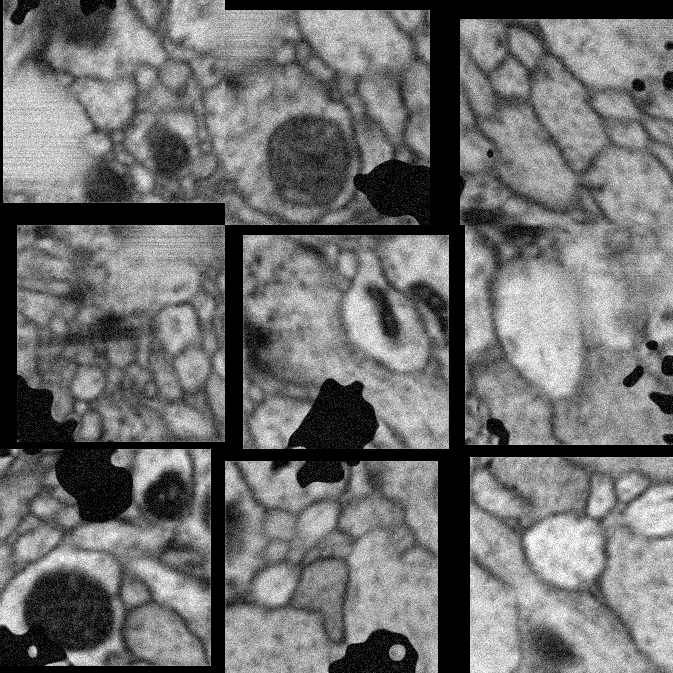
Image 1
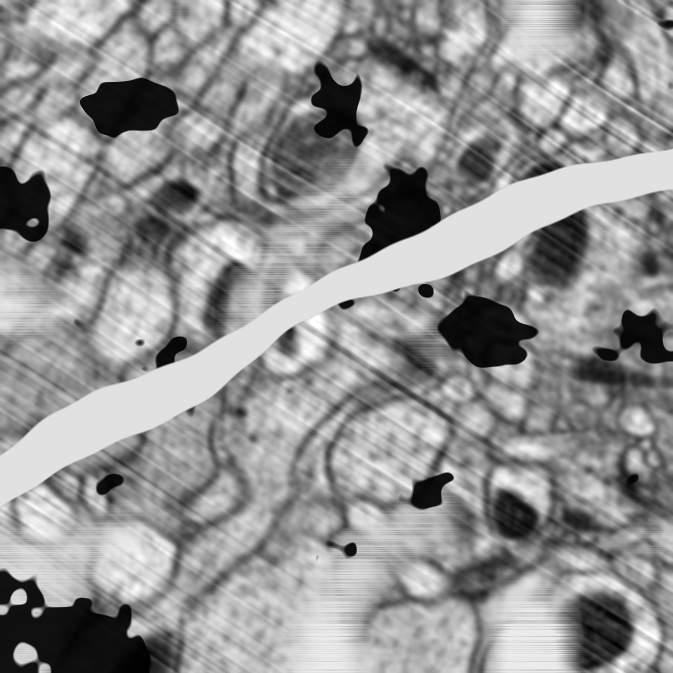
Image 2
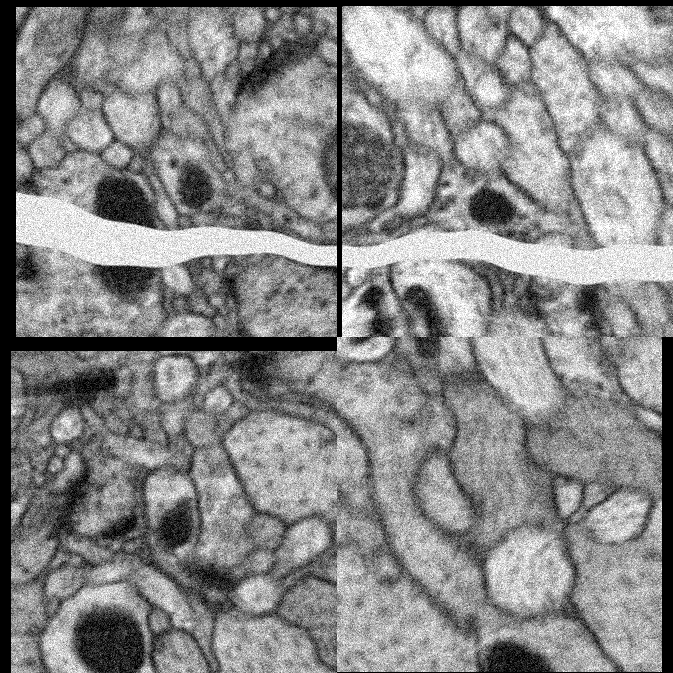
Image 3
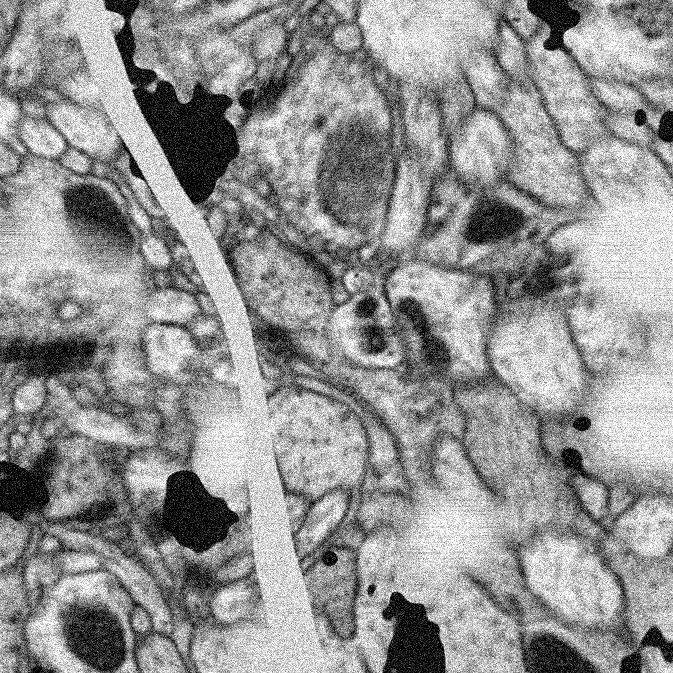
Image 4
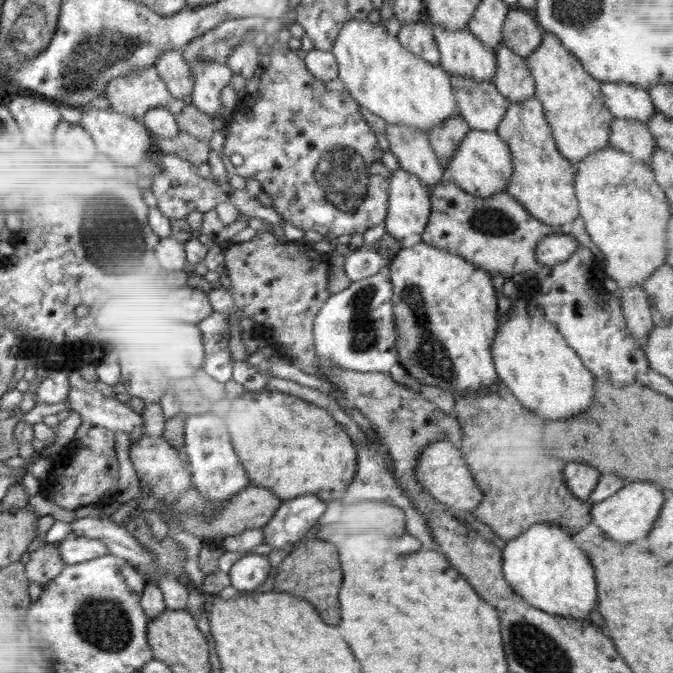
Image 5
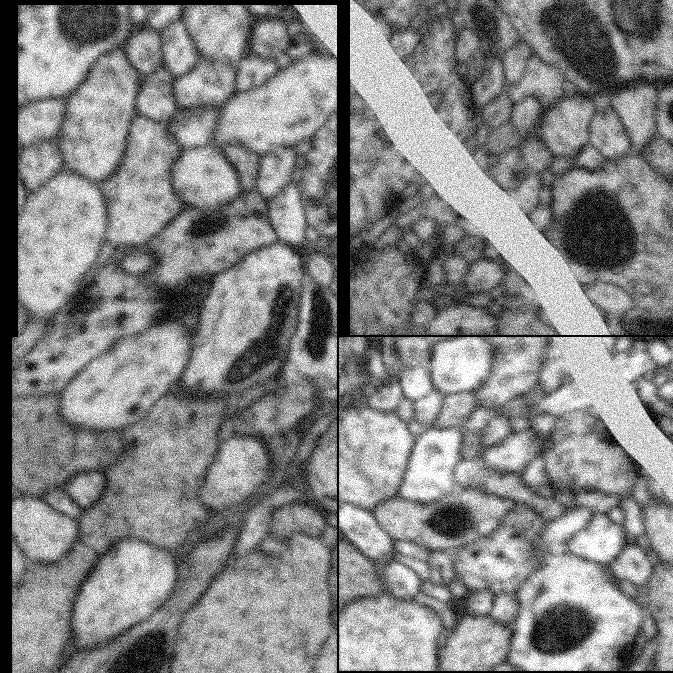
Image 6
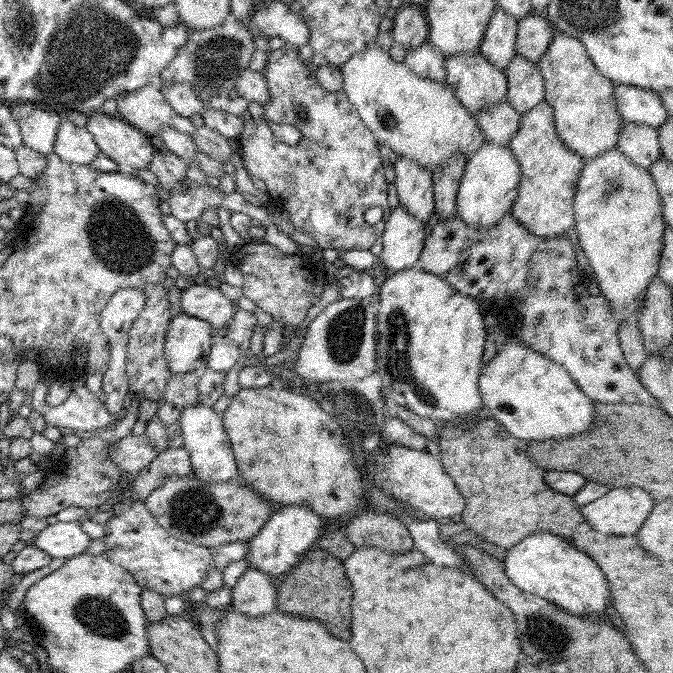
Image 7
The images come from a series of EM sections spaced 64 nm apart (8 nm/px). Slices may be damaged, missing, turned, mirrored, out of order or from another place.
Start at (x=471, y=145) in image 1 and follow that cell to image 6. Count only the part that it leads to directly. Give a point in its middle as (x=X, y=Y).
(x=207, y=181)

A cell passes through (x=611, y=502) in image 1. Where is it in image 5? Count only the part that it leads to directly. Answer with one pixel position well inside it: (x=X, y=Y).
(x=581, y=479)

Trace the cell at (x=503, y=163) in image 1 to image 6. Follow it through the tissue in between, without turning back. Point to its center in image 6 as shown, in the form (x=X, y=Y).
(x=139, y=195)

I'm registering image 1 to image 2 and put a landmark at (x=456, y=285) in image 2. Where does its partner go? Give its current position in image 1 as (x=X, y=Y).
(x=217, y=244)

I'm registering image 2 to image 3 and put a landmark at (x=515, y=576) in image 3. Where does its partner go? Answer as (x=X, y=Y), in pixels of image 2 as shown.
(x=147, y=570)

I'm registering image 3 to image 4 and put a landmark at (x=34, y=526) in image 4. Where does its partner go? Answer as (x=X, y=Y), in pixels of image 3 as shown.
(x=61, y=543)

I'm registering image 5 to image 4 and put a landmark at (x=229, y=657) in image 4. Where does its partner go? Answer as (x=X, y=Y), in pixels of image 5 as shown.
(x=250, y=622)

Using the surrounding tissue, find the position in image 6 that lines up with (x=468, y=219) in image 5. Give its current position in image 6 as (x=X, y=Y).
(x=235, y=219)

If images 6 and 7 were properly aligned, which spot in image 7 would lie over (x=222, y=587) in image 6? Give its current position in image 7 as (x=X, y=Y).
(x=466, y=585)

